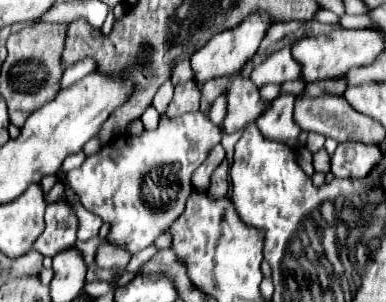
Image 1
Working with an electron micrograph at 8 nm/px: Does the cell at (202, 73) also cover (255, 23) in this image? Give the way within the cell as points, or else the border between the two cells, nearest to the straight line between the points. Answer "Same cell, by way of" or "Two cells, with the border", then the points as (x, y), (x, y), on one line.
Same cell, by way of (226, 65)

